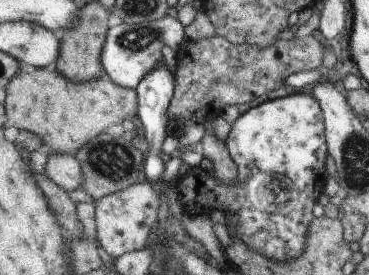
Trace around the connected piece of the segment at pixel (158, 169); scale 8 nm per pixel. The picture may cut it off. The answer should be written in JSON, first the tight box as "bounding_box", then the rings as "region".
{"bounding_box":[135,61,175,187],"region":[[[160,61],[151,71],[146,72],[140,79],[138,86],[135,88],[135,114],[139,118],[144,136],[142,136],[145,144],[141,149],[144,154],[142,179],[146,179],[150,184],[159,187],[161,182],[161,174],[164,169],[162,158],[160,158],[162,141],[167,136],[165,126],[167,122],[167,106],[173,95],[175,87],[175,76],[170,73],[170,68]]]}

